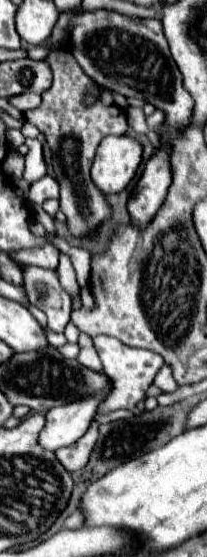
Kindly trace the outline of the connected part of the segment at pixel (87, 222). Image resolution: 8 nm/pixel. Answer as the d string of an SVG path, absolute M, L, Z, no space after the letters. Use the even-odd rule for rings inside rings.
M59 49L53 51L47 61L51 63L53 71L53 85L49 91L43 93L41 107L27 111L25 119L45 135L47 145L51 149L51 165L55 181L59 183L61 195L61 211L67 215L67 227L71 237L85 239L97 231L97 227L111 217L111 205L107 203L105 195L93 185L89 169L97 151L97 145L107 135L125 135L127 131L127 117L125 111L119 107L105 107L97 101L91 107L83 105L85 91L93 85L89 77L77 67L77 61L69 55L69 51Z

